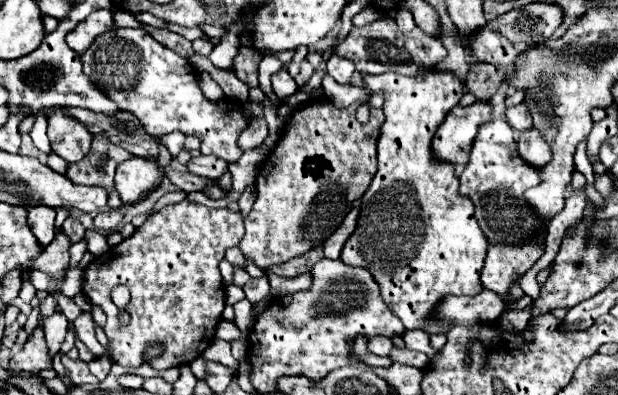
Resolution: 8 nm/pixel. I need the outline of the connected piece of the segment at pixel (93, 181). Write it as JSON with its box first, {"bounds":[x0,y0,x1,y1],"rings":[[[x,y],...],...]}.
{"bounds":[67,136,131,192],"rings":[[[93,136],[91,150],[83,160],[69,166],[67,178],[73,180],[75,184],[103,186],[107,188],[107,192],[111,192],[115,168],[129,156],[131,152],[109,142],[105,136]]]}

